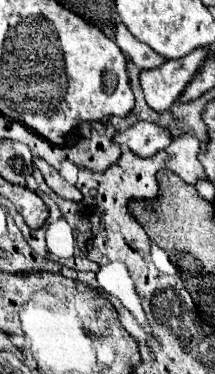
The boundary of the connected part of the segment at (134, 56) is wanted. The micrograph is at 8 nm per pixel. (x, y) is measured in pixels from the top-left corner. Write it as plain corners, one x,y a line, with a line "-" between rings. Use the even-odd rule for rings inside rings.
118,22
118,26
116,26
116,44
122,48
122,52
124,52
140,70
158,68
158,66
162,66
162,64
166,62
164,56
160,56
158,52
152,52
152,48
148,48
146,44
140,44
140,42
128,32
128,28
124,28
122,22

